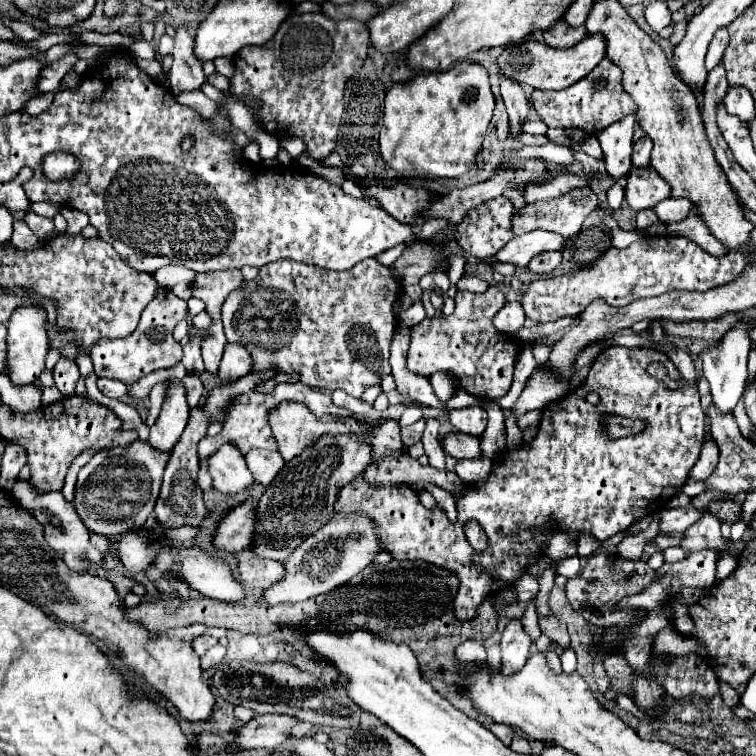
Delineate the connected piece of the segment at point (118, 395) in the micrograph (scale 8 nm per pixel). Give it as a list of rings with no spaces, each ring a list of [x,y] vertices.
[[[98,379],[98,389],[106,395],[106,397],[112,397],[112,399],[122,399],[126,395],[126,385],[120,383],[120,381],[114,381],[114,379]]]

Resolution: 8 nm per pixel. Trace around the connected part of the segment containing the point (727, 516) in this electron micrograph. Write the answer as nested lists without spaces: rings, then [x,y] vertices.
[[[726,499],[726,501],[712,501],[704,511],[714,513],[720,521],[732,521],[734,523],[738,519],[742,507],[736,505],[732,499]]]

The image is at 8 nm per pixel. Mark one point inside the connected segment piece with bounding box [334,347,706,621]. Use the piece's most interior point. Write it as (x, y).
(570, 479)

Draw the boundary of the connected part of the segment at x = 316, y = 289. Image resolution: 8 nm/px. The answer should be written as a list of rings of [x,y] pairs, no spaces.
[[[280,259],[260,267],[258,277],[244,281],[240,291],[232,291],[222,307],[224,333],[230,343],[240,343],[252,355],[252,373],[276,369],[278,373],[298,373],[300,381],[320,391],[342,389],[360,399],[362,393],[380,383],[390,373],[390,345],[396,331],[394,305],[402,295],[402,285],[392,279],[392,271],[376,259],[360,261],[348,271],[324,271],[292,259]]]

